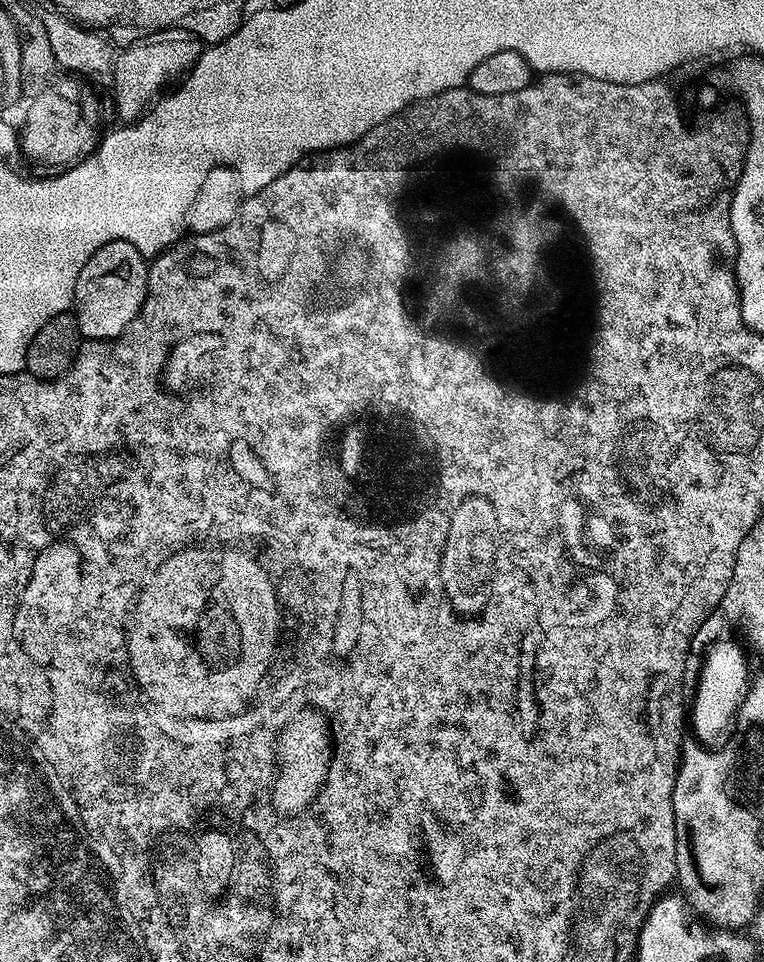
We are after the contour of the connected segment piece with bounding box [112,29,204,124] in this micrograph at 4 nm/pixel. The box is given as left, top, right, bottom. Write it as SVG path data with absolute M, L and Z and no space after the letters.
M168 29L157 38L127 45L119 51L119 65L112 79L120 89L112 96L121 123L135 123L158 100L161 94L191 71L204 49L202 41L187 29Z

